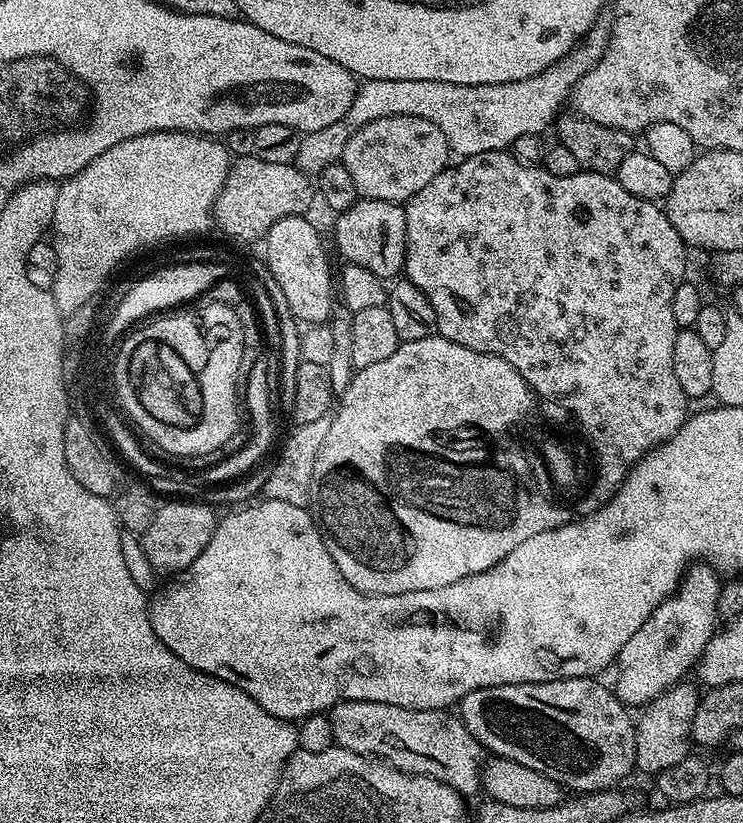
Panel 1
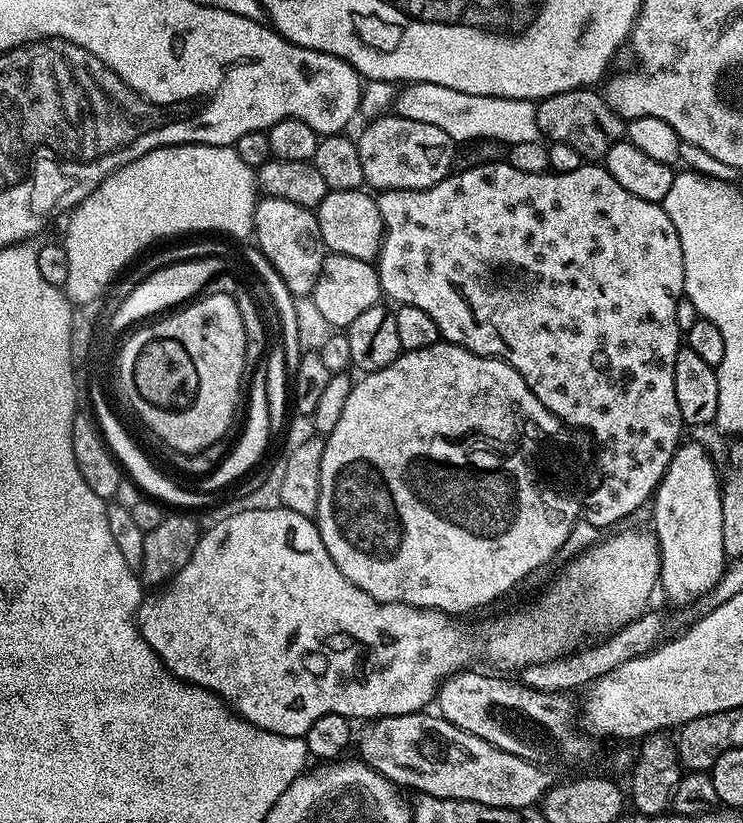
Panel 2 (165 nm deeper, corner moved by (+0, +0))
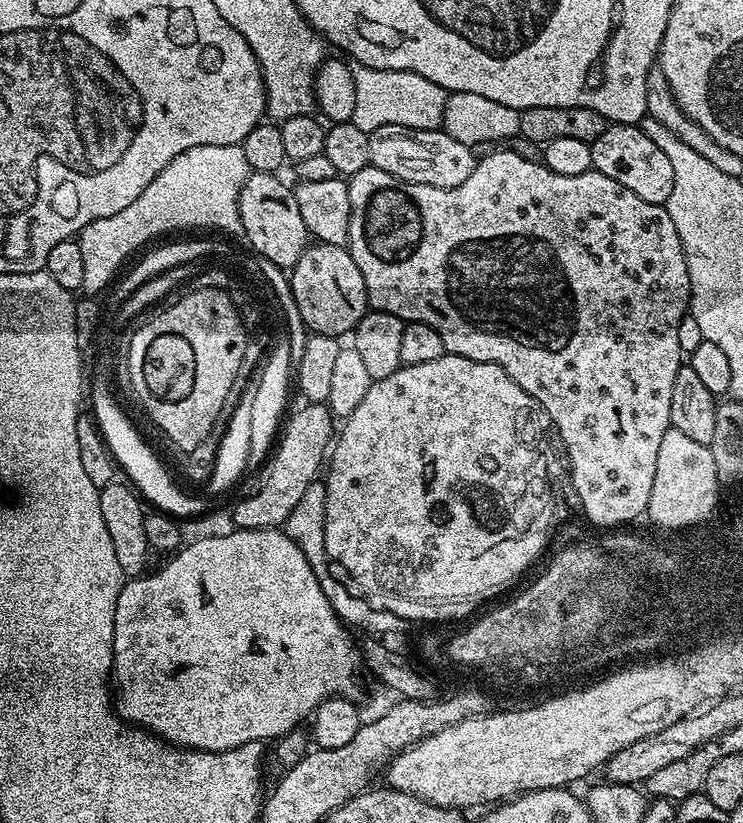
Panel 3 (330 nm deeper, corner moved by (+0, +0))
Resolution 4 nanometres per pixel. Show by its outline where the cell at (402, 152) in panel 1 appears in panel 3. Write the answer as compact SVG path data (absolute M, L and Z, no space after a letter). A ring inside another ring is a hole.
M378 126L378 130L368 133L369 165L378 170L386 170L394 178L407 184L453 188L462 186L474 170L477 157L467 144L450 138L443 130L431 128L407 128L406 126Z

